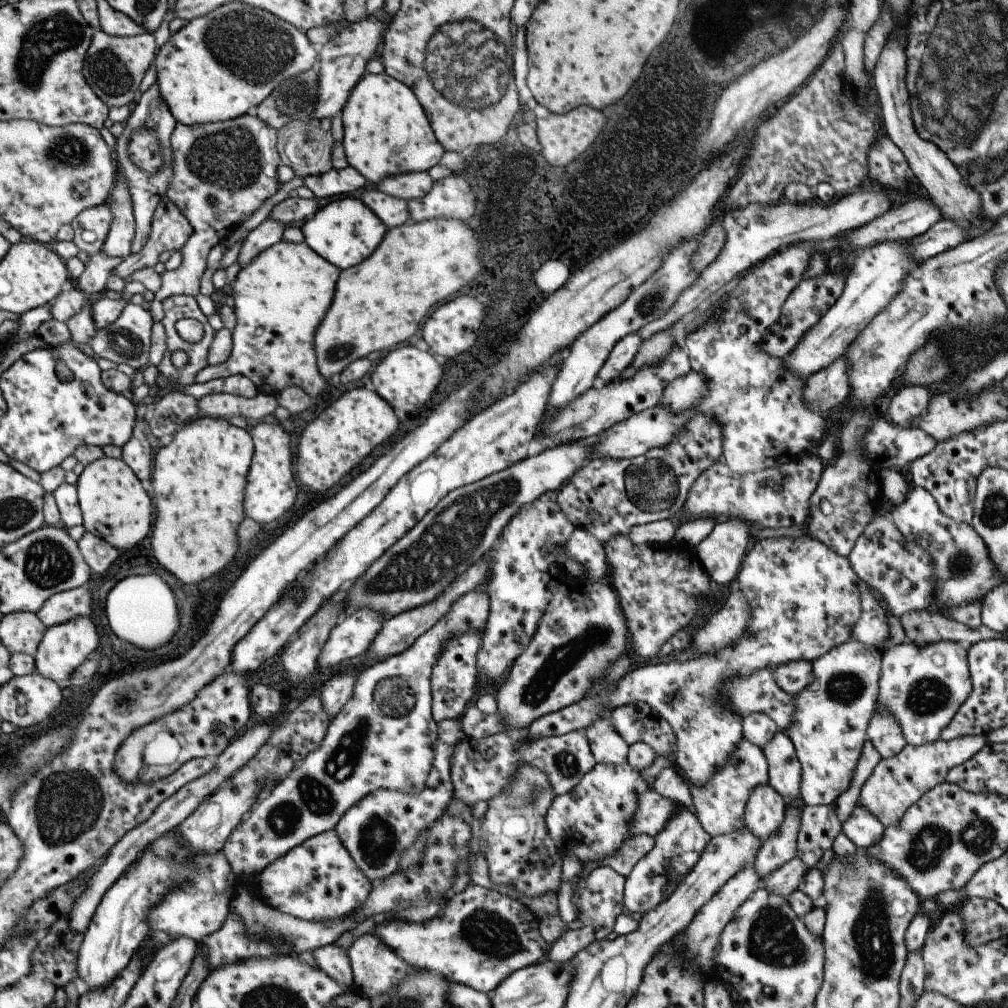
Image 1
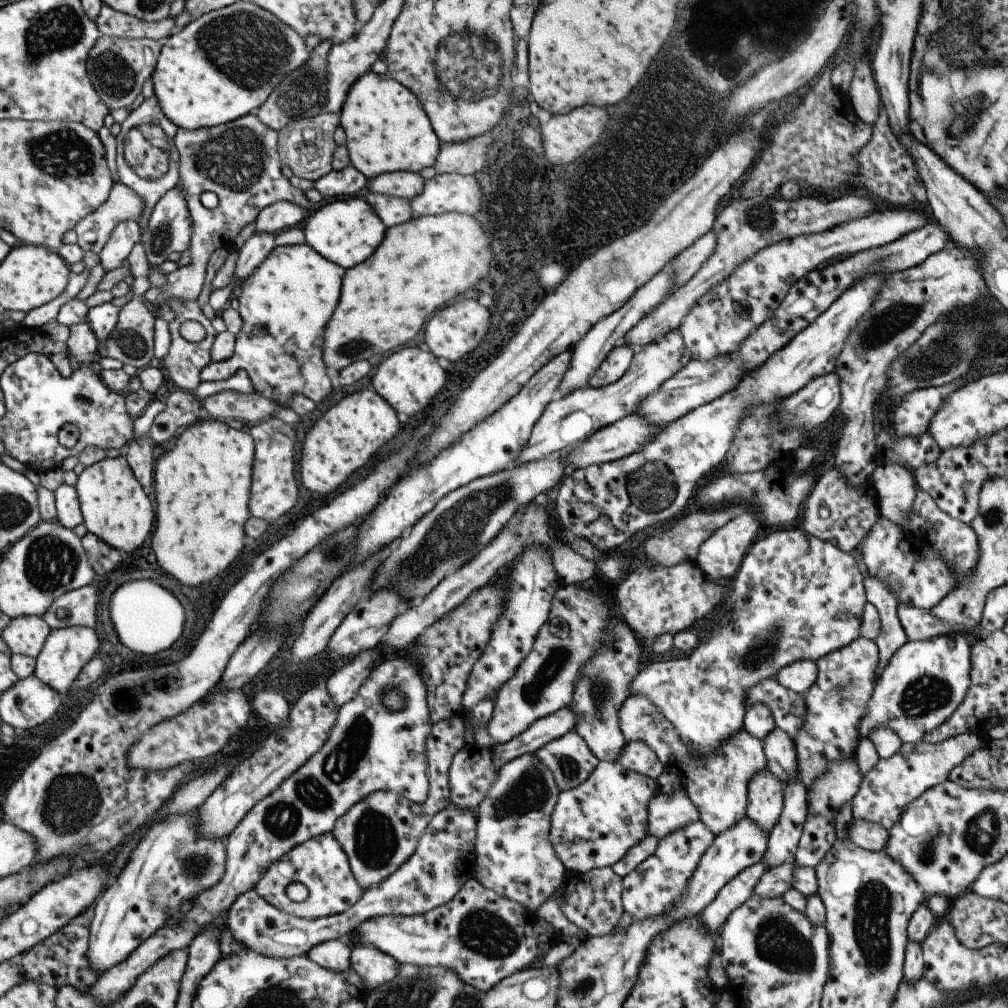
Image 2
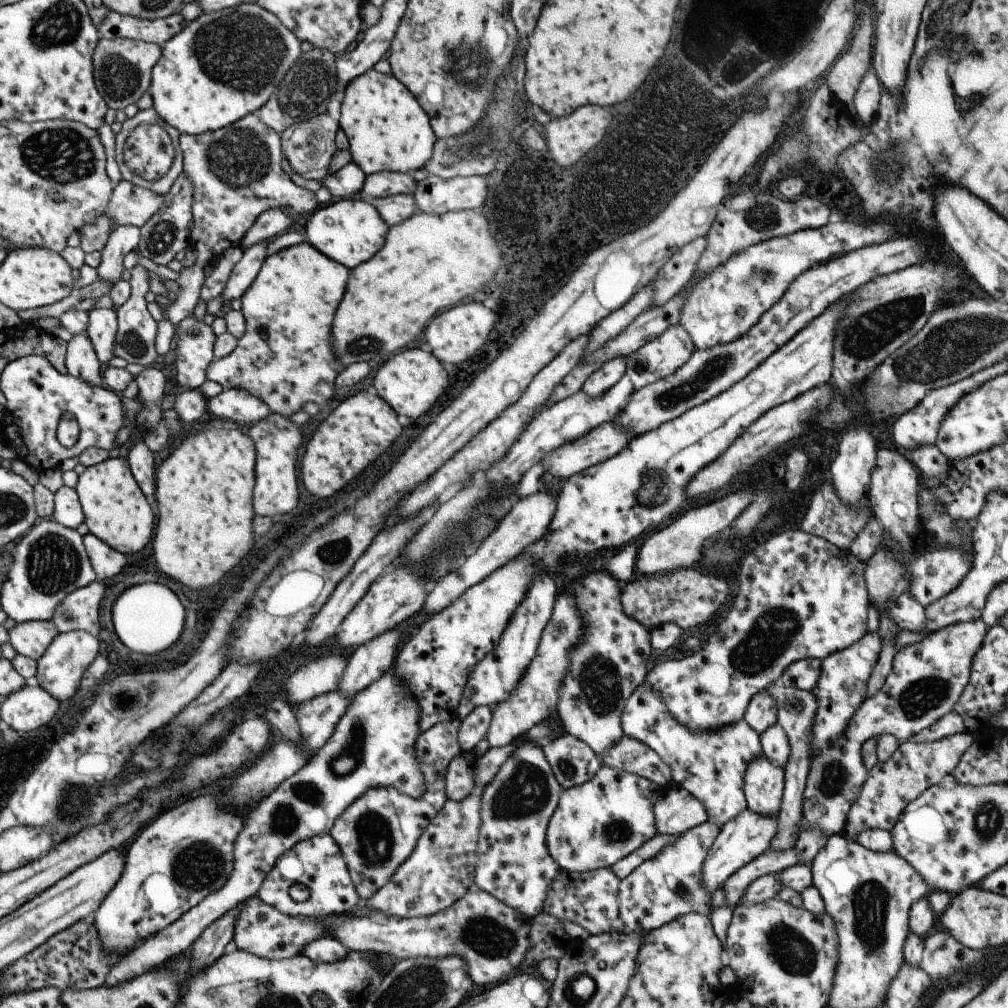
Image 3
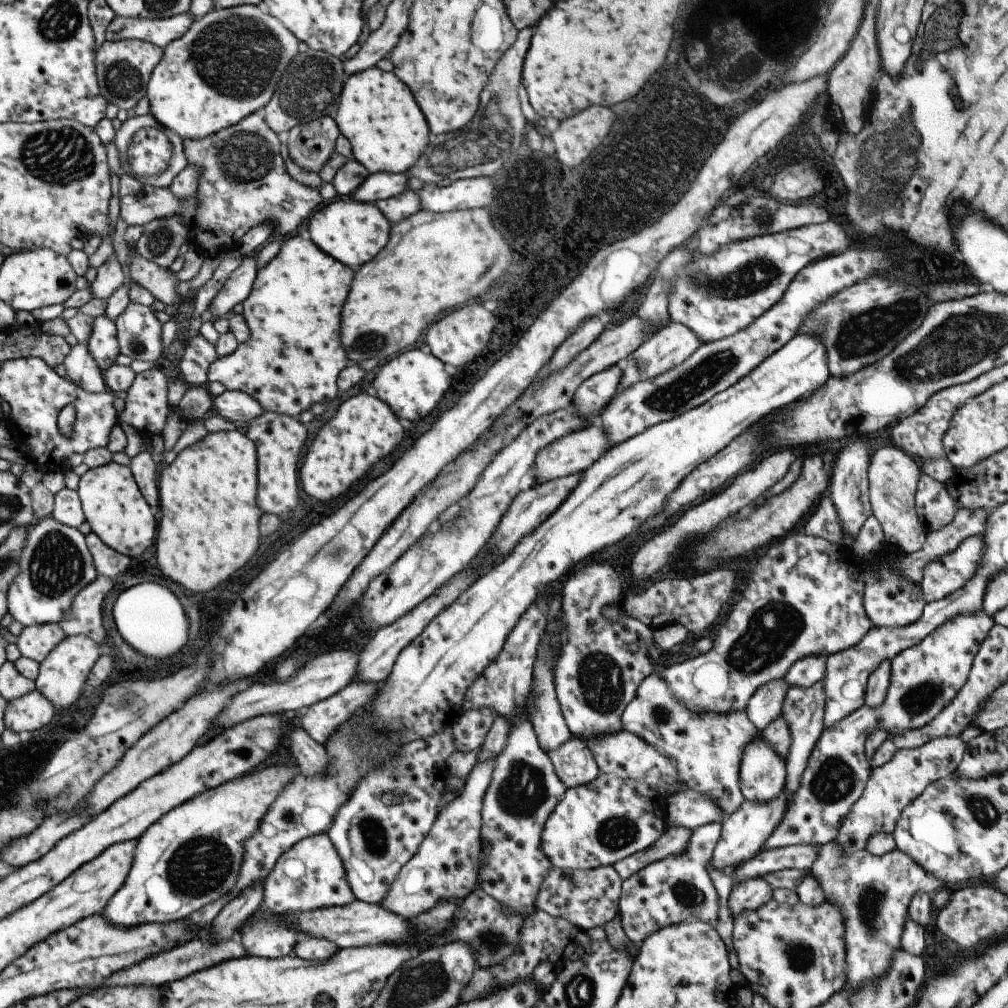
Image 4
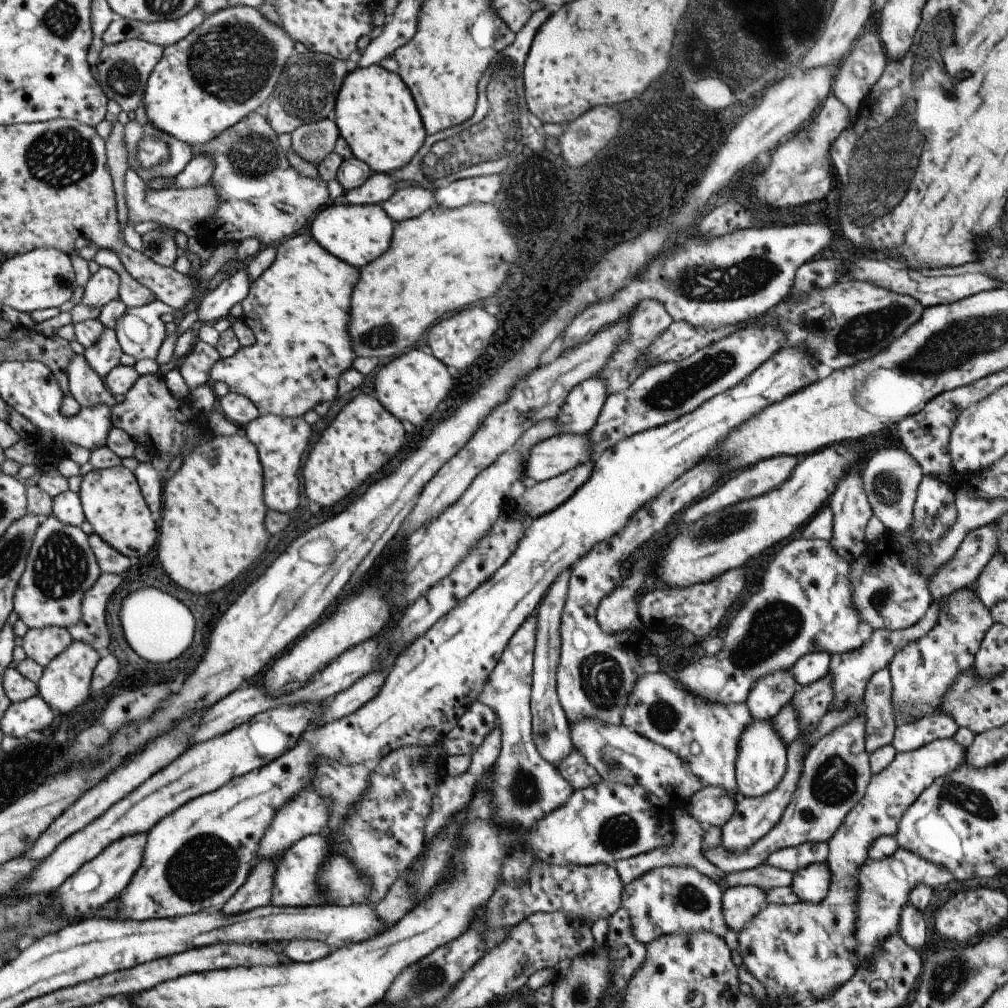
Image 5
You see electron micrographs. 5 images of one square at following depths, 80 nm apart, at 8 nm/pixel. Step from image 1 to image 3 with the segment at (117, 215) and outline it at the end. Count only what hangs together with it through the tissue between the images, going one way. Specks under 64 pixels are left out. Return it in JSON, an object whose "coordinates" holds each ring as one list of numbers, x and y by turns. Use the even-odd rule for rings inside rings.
{"coordinates":[[117,225,108,236,101,252,101,262,97,266,97,277,109,281,112,286,124,271,123,258,133,251,140,240,139,228,132,225]]}

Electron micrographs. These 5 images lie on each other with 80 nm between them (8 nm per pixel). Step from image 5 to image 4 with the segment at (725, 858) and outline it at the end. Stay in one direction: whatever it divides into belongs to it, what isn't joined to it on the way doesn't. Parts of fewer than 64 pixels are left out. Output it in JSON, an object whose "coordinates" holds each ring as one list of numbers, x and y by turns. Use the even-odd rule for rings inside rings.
{"coordinates":[[982,608,971,614,956,614,953,618,948,618,935,630,932,630,927,636,924,636,921,642,899,651,890,660,889,686,883,704,875,708,861,706,838,720,836,725,820,732,819,738,815,741,805,763,799,786,792,794,792,799,786,804,779,824,763,842,759,852,787,845,818,845,821,847,829,841,833,841,842,819,849,812,853,803,861,796,870,773,871,766,864,755,864,742,867,733,874,728,884,728,891,737,895,733,902,734,907,729,918,729,927,721,930,721,960,691,966,681,979,644,993,625,993,619,987,616]]}

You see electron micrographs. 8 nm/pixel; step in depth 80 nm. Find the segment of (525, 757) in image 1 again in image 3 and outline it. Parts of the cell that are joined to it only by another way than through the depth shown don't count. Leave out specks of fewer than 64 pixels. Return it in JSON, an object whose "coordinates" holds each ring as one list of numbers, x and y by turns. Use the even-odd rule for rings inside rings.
{"coordinates":[[566,733,544,742,540,749,563,791,591,780,601,764,585,742],[461,752,455,756,446,769,443,778,444,792,448,800,459,802,468,797,471,790,475,790,475,782,473,782,473,772,471,771,472,763,468,762,467,752]]}

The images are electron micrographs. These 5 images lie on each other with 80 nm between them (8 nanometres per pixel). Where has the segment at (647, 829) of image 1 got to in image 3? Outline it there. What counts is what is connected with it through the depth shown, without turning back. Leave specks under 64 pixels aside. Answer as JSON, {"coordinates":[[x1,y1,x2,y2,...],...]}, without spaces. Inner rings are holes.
{"coordinates":[[676,785,661,791,651,810,655,835,677,836,707,821,703,804]]}

